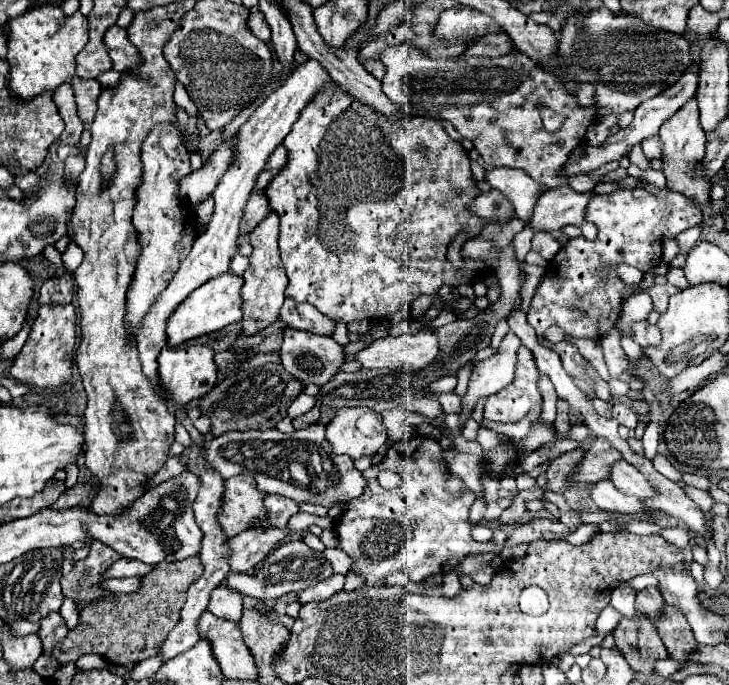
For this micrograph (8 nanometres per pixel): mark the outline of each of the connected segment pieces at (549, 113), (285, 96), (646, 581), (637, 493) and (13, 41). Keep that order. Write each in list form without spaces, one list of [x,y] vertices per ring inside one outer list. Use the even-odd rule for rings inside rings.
[[[537,105],[537,109],[539,109],[541,119],[543,119],[543,129],[545,129],[547,133],[557,133],[557,131],[561,129],[565,117],[563,117],[563,115],[557,115],[553,109],[549,109],[549,107],[545,107],[545,105]]]
[[[307,59],[303,65],[299,65],[287,77],[287,81],[281,87],[277,87],[255,109],[255,113],[249,117],[249,121],[239,129],[239,135],[237,135],[237,161],[233,161],[233,167],[229,167],[229,171],[225,173],[225,179],[221,179],[221,183],[217,185],[217,191],[213,191],[215,213],[213,213],[213,217],[209,221],[207,231],[201,237],[197,237],[191,253],[181,263],[181,267],[175,273],[169,287],[159,295],[155,307],[147,313],[147,317],[143,321],[143,327],[137,331],[137,349],[139,349],[139,359],[143,363],[143,371],[145,371],[145,375],[149,377],[149,381],[153,383],[153,387],[157,391],[161,391],[161,387],[157,387],[157,355],[165,347],[165,323],[167,323],[167,317],[175,311],[175,307],[191,291],[201,287],[211,277],[229,271],[229,261],[237,253],[235,239],[237,239],[237,231],[239,231],[241,211],[243,211],[243,205],[249,199],[249,193],[251,193],[251,189],[255,185],[257,175],[263,171],[263,167],[267,163],[267,157],[273,153],[273,149],[291,131],[291,127],[299,119],[301,111],[315,99],[317,91],[323,91],[323,89],[327,89],[331,85],[333,85],[333,79],[331,79],[329,71],[321,63],[317,63],[315,59]]]
[[[648,573],[645,575],[639,575],[628,582],[635,590],[642,591],[649,586],[657,586],[657,578],[652,574]]]
[[[627,461],[615,463],[613,471],[611,471],[611,481],[625,493],[625,495],[633,495],[639,499],[649,499],[655,497],[659,491],[649,483],[649,479],[633,465],[629,465]]]
[[[39,3],[25,15],[9,19],[7,27],[7,61],[11,65],[9,87],[15,95],[31,99],[43,91],[53,91],[75,75],[75,57],[89,41],[87,17],[83,17],[79,11],[67,17],[61,5],[57,7],[57,3]]]

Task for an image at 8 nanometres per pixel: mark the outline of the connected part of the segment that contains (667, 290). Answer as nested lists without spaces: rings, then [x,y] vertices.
[[[653,285],[651,289],[645,289],[645,293],[649,293],[651,297],[653,297],[653,309],[657,311],[657,313],[665,313],[667,311],[667,301],[669,301],[669,297],[671,295],[675,295],[675,293],[679,293],[681,289],[679,287],[675,287],[675,285]]]

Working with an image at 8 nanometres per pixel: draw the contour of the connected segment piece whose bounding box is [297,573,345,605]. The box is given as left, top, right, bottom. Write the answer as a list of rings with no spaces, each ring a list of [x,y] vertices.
[[[335,573],[331,579],[323,579],[321,583],[299,591],[299,593],[297,593],[299,603],[305,605],[305,603],[315,603],[315,601],[329,599],[331,595],[335,595],[335,593],[339,593],[339,591],[343,589],[343,583],[345,583],[345,575],[337,575],[337,573]]]

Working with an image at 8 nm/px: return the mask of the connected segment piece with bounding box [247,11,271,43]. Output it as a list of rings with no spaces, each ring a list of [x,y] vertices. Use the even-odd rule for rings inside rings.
[[[257,11],[257,13],[251,13],[249,19],[247,19],[247,23],[249,23],[251,33],[255,33],[257,37],[261,37],[265,43],[271,41],[271,29],[269,29],[269,25],[265,23],[265,17],[263,17],[259,11]]]

